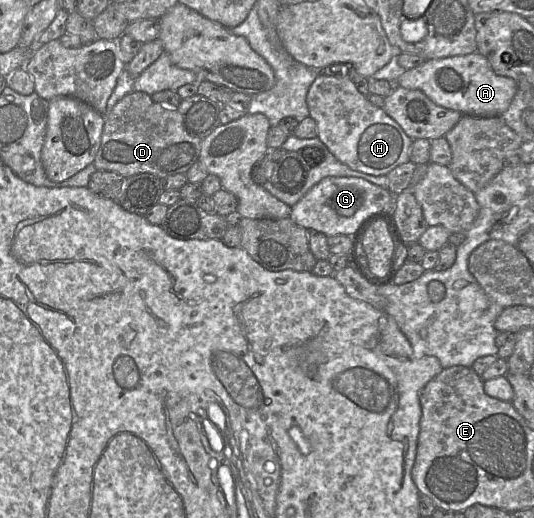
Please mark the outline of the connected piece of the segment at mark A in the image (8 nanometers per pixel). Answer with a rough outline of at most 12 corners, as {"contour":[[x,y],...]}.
{"contour":[[478,52],[426,60],[394,86],[500,117],[517,91]]}

